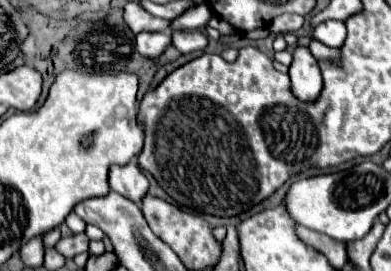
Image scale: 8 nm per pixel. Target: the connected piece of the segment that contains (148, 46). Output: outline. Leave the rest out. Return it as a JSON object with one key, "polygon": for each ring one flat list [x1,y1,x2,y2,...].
{"polygon":[[139,33,137,35,137,51,143,57,151,57,151,59,159,57,169,43,171,43,169,33]]}

